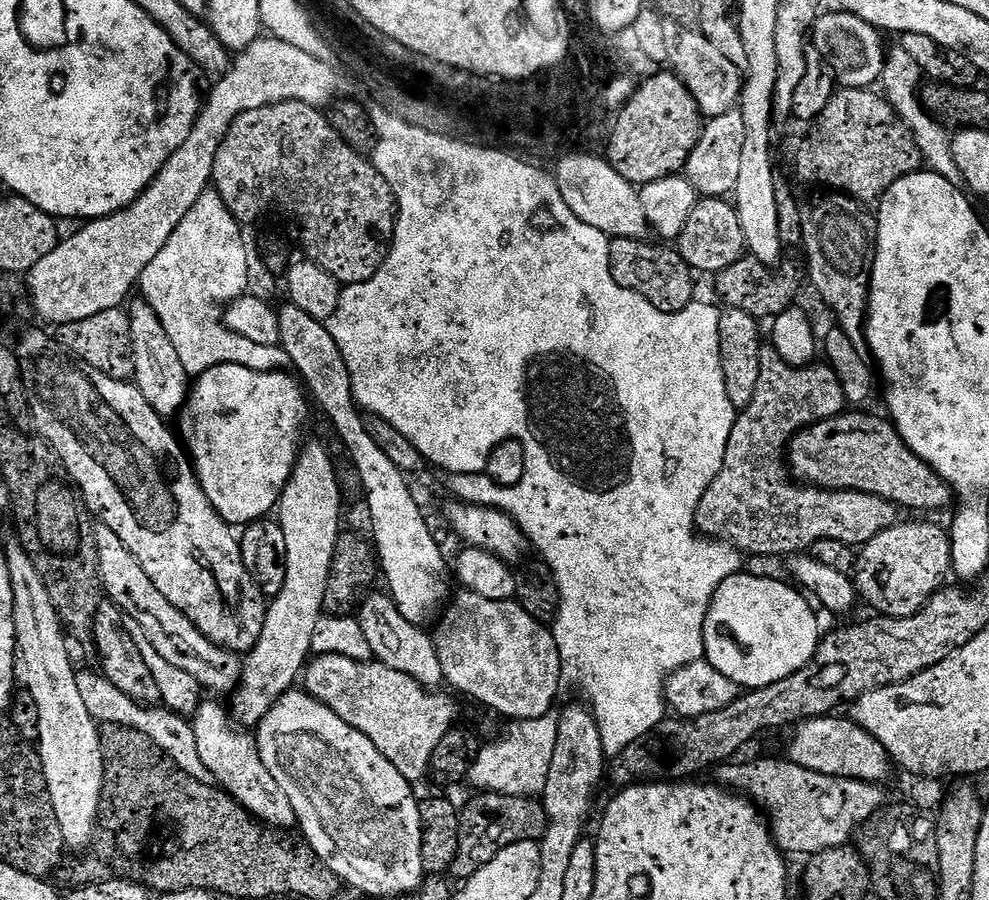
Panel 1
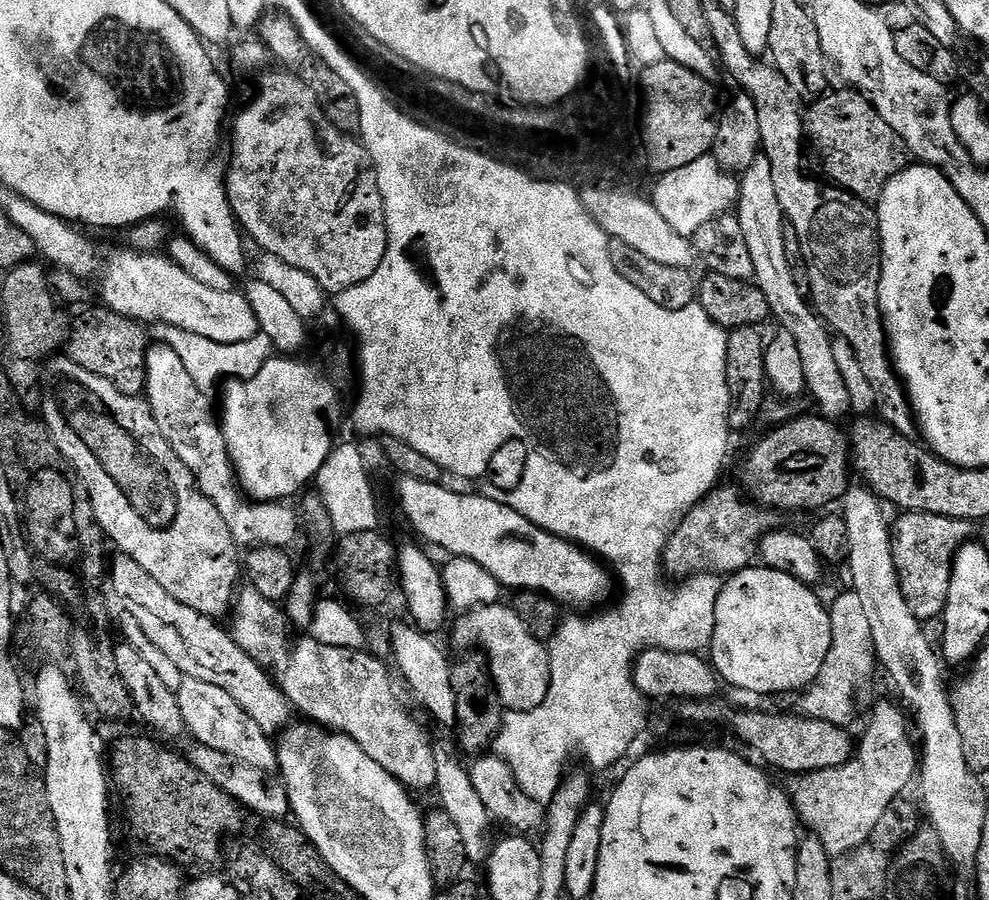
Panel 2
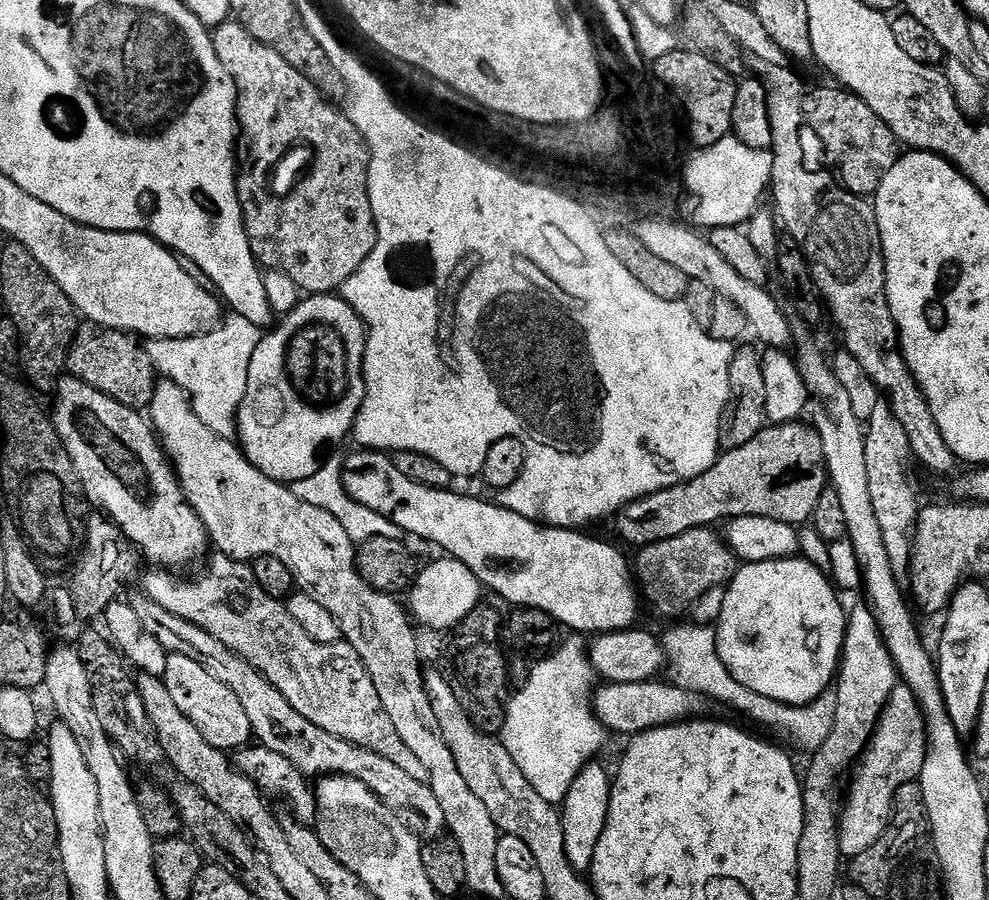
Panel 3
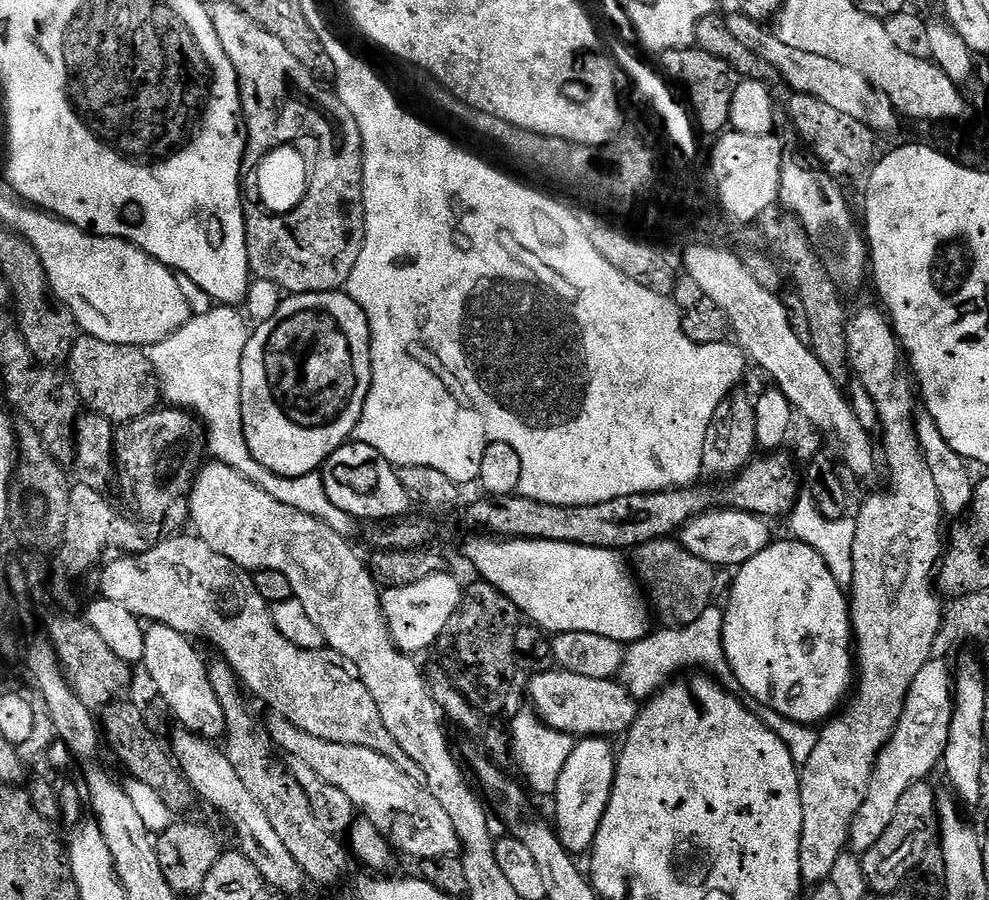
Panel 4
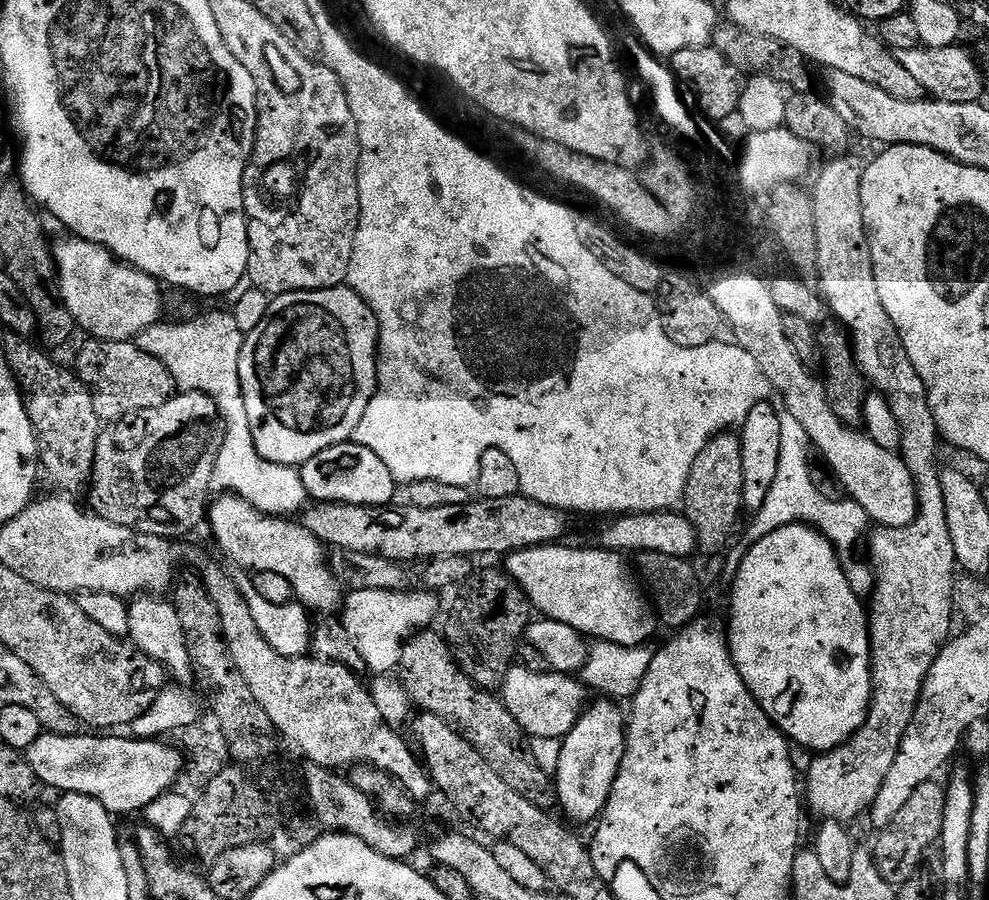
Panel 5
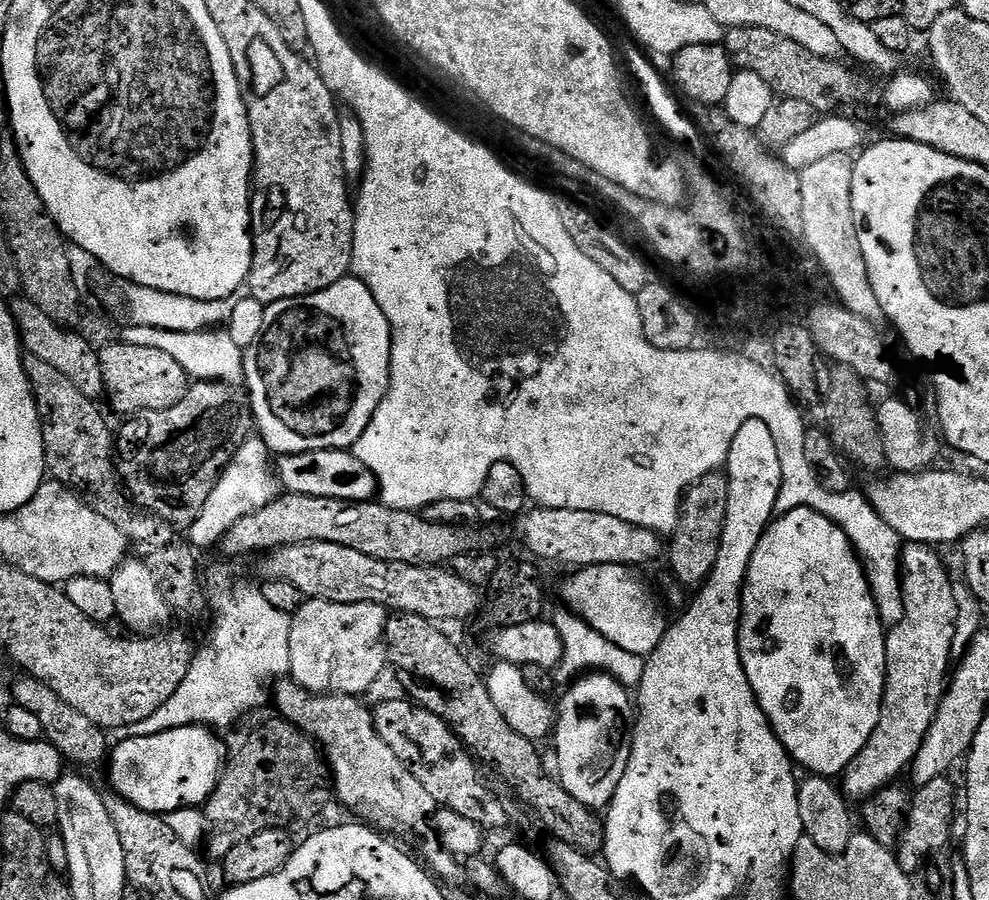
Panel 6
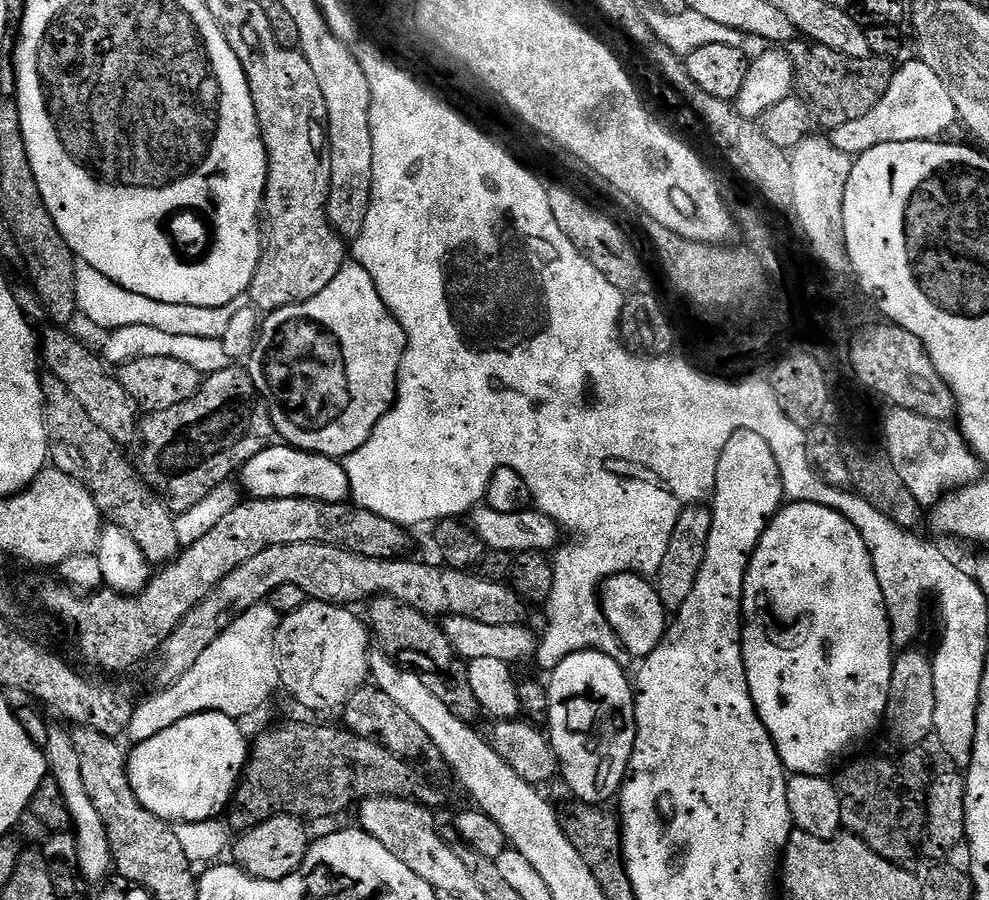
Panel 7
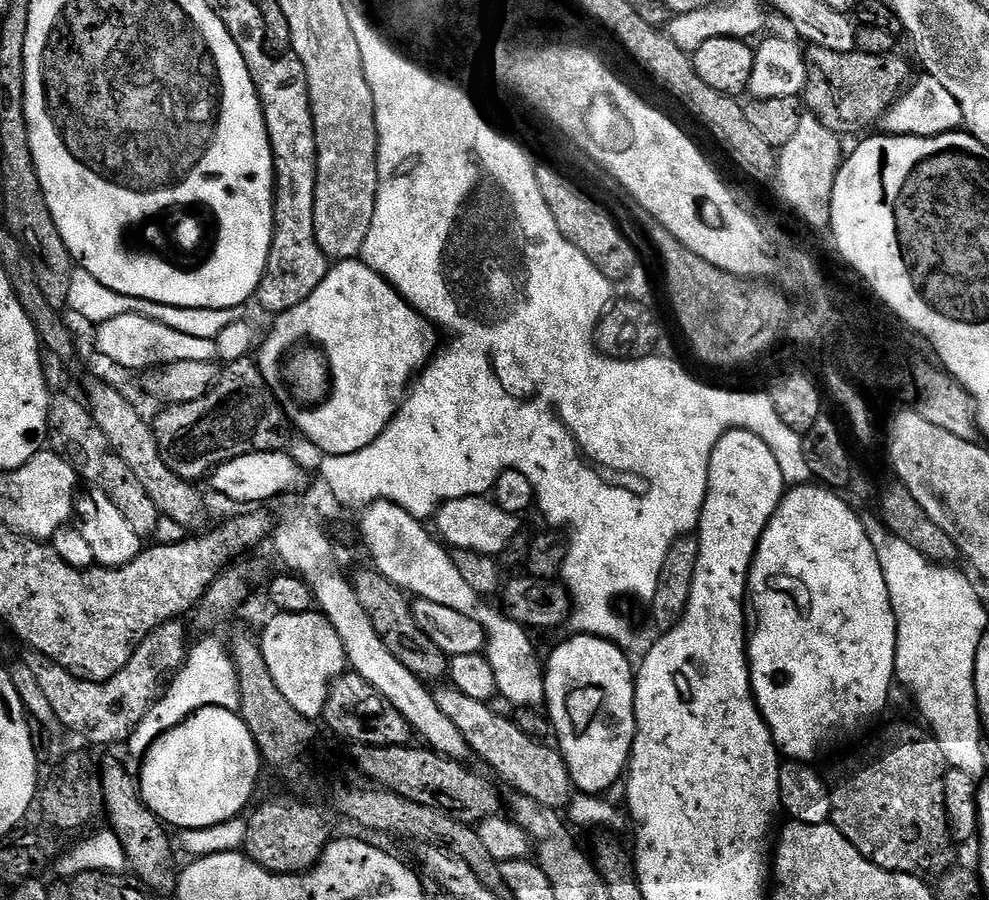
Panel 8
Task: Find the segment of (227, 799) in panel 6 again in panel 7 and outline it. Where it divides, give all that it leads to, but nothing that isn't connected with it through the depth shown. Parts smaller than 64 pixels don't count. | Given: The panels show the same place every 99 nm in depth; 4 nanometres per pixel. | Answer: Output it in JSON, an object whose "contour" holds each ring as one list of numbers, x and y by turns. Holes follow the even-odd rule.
{"contour":[[280,724,264,732,250,744,248,763,240,774,240,782,232,794,232,803,226,809,226,824,233,833,249,832,254,826,275,816,296,816,305,822,336,816,357,801,370,796,399,796,415,800,433,810,444,800,444,792,431,784,415,763,396,756,377,740,356,736,344,726,323,728,320,724]]}

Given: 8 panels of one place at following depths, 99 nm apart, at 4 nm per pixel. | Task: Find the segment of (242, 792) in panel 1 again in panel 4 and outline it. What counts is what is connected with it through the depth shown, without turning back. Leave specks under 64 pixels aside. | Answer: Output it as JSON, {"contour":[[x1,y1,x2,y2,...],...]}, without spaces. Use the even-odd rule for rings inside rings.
{"contour":[[153,623,144,633,146,650,142,661,148,667,160,696,172,707,172,712,181,720,189,732,205,738,217,738,225,735,222,706,210,686,208,664,196,653,193,641,184,633,174,630,165,624]]}

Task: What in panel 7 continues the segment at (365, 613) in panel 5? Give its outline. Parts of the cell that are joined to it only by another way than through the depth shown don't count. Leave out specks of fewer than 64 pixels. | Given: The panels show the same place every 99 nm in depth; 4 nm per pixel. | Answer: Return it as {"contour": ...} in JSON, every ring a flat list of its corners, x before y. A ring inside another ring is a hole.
{"contour":[[309,599,298,610,294,610,290,615,283,617,279,621,279,628,276,631,276,658,280,667,280,683,283,691,286,690,298,703,304,708,313,708,316,712,324,712,327,708,339,709,350,698,350,694,354,694,356,688,365,687,366,681,369,679,369,655,368,640,370,644,370,629,363,619,360,620,355,616,353,609,348,606,339,604,327,604,321,600]]}

